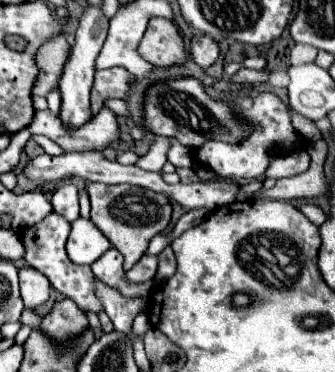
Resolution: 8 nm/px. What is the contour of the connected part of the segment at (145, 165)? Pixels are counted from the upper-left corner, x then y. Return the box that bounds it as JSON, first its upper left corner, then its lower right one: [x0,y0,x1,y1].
[136,136,168,172]

